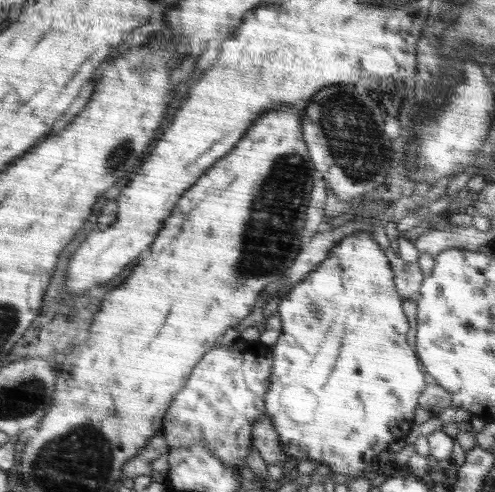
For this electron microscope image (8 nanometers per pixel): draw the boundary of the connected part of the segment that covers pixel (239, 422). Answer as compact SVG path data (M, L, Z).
M238 339L229 345L216 344L199 361L188 382L174 396L163 418L162 428L166 432L166 445L170 450L191 448L201 445L212 456L216 456L222 464L238 470L246 464L246 456L252 445L252 424L258 418L266 417L264 396L270 388L270 372L272 372L272 351L260 341Z

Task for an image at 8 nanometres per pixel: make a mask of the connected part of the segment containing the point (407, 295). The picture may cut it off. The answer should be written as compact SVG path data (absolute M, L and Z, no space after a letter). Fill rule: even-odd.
M391 248L386 249L384 252L390 261L395 276L395 287L398 295L403 300L413 300L414 294L418 292L424 279L419 264L403 260Z

